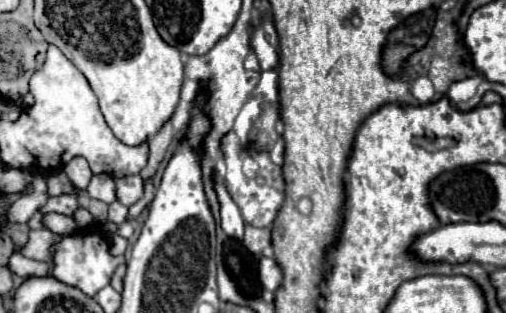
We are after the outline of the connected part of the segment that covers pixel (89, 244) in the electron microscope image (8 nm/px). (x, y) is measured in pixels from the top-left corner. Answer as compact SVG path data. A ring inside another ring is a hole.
M97 227L79 229L79 231L69 233L69 235L57 235L57 241L51 245L51 259L53 259L51 275L55 279L67 283L67 285L79 287L89 297L95 297L95 293L99 289L109 285L113 271L121 263L125 263L125 257L123 255L119 255L119 257L111 255L109 247L111 247L111 241L107 239L105 233L99 233Z

